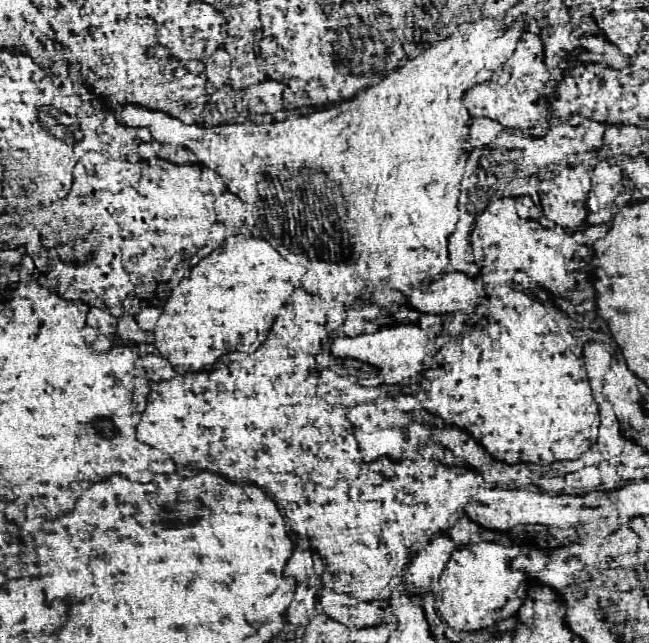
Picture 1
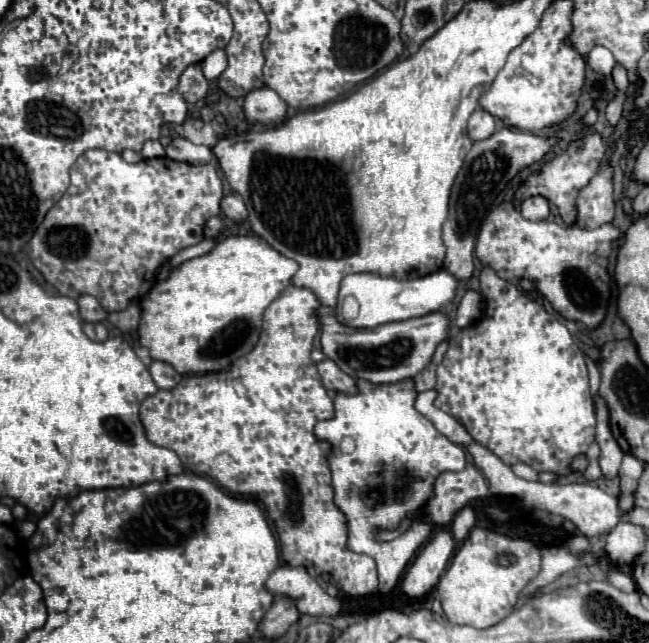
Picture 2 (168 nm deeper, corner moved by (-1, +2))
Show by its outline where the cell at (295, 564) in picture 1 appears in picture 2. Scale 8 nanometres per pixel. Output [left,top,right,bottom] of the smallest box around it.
[266,564,342,616]

